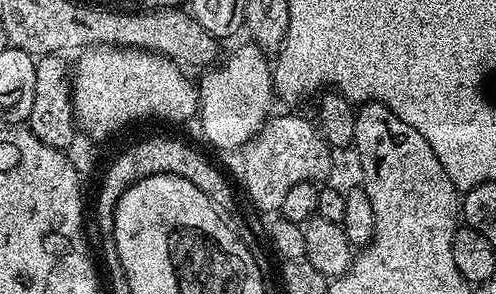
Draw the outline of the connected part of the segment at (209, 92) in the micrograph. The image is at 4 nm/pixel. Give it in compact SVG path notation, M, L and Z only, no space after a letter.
M246 42L243 48L236 49L224 60L203 71L202 81L197 81L197 115L200 120L202 116L202 132L208 143L218 148L238 150L262 129L271 115L270 103L276 100L272 64L267 53L253 42Z

